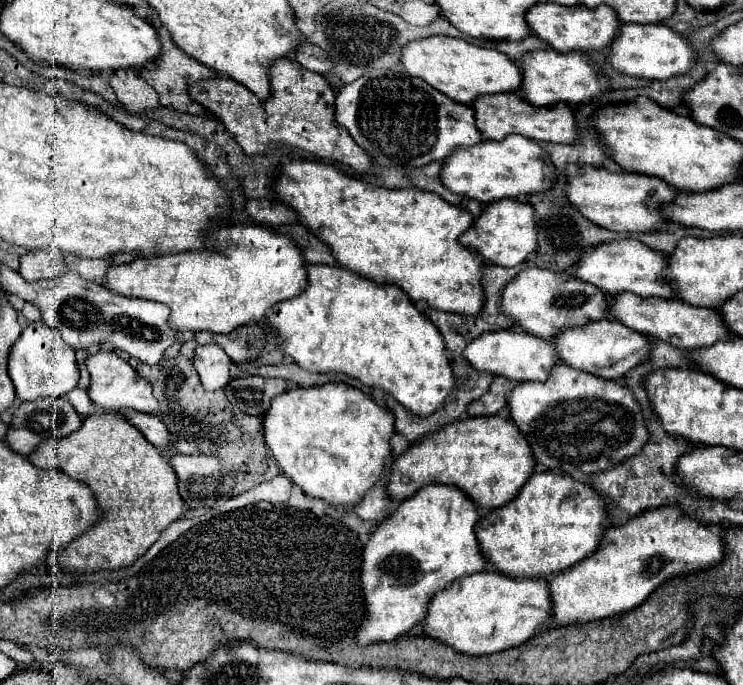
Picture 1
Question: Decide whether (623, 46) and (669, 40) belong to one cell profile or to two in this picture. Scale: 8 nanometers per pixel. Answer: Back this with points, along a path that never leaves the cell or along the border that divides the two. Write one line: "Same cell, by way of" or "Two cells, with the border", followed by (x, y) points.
Same cell, by way of (646, 45)

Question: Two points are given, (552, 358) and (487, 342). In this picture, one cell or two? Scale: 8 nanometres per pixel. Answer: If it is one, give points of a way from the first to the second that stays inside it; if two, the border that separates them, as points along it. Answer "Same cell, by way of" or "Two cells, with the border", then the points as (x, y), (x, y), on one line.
Same cell, by way of (548, 358), (537, 362), (499, 337)

